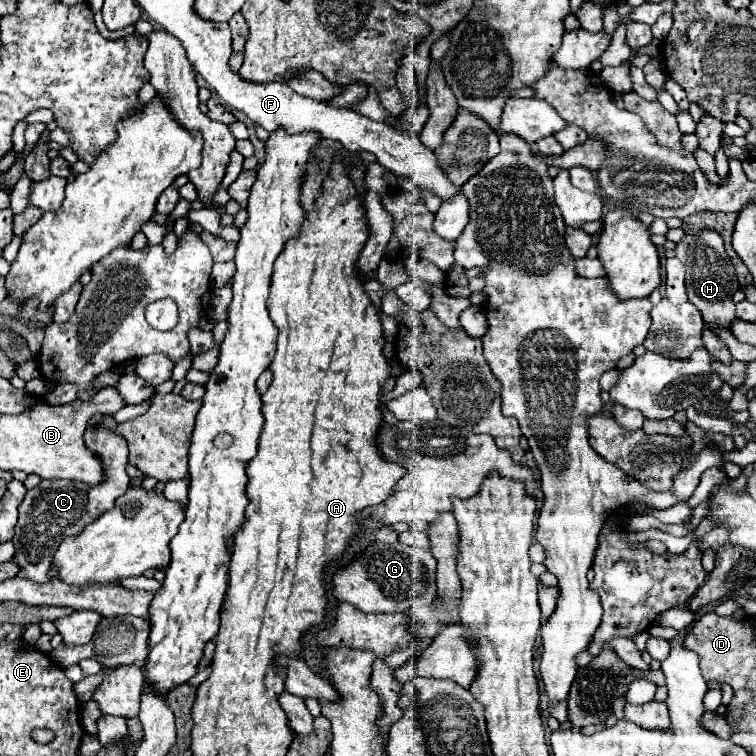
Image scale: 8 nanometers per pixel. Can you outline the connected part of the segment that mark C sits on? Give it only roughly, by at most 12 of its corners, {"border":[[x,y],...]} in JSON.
{"border":[[103,427],[85,445],[103,481],[41,481],[19,505],[13,561],[35,583],[53,555],[129,489],[127,443]]}

